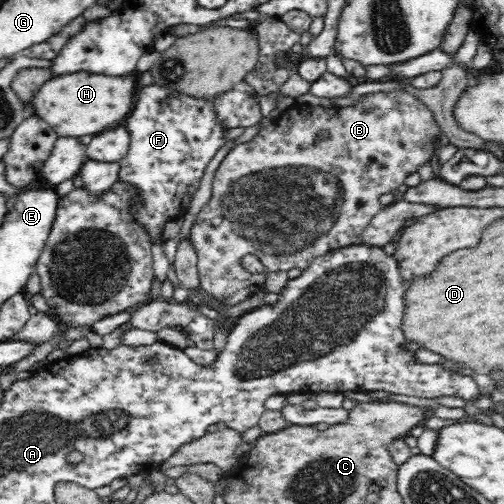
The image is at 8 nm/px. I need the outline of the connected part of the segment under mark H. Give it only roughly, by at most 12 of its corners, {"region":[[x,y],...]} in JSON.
{"region":[[60,74],[31,96],[58,136],[114,128],[136,82]]}

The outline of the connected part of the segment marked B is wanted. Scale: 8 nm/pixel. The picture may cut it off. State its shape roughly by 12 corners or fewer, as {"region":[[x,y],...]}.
{"region":[[407,89],[295,104],[230,148],[200,288],[359,242],[439,126]]}

